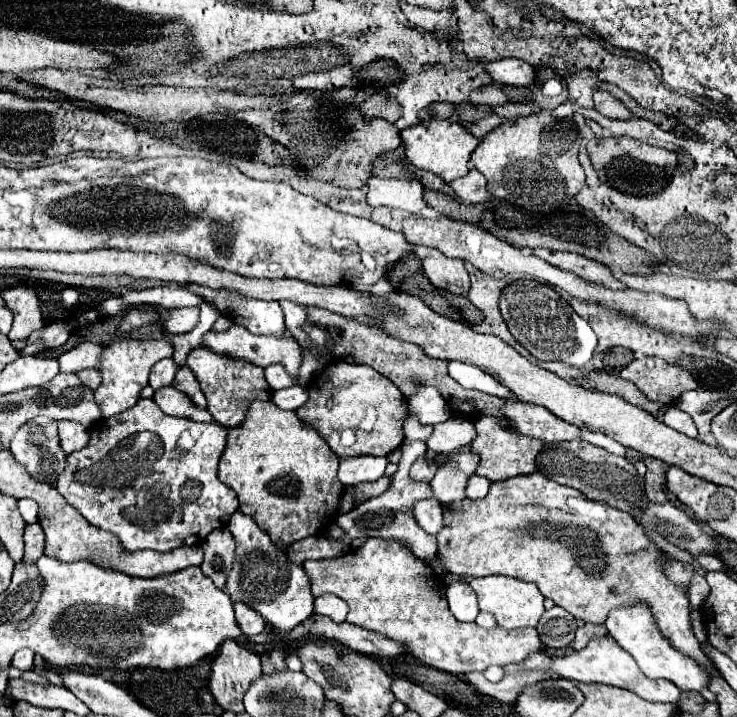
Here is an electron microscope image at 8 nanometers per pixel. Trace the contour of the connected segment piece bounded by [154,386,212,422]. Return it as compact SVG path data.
M166 386L154 392L154 402L160 406L162 412L172 414L172 416L182 416L182 418L192 418L198 422L212 422L212 416L206 408L196 408L184 392L176 390L174 386Z

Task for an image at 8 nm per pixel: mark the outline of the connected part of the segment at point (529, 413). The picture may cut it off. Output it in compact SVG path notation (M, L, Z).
M510 400L502 408L502 412L516 422L516 430L520 430L520 434L544 440L546 444L560 442L560 440L578 440L582 434L582 430L578 426L572 426L572 424L556 418L544 406Z

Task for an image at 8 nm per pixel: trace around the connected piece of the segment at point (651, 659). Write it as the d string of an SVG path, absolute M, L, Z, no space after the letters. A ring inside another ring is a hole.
M636 602L628 608L614 608L608 614L608 620L604 622L608 634L626 650L634 656L634 660L638 662L640 670L648 676L648 678L666 678L672 680L680 690L704 690L708 688L708 680L710 680L710 672L708 668L700 668L700 664L696 664L690 656L684 656L684 652L676 652L672 648L672 644L668 644L668 640L664 640L664 634L660 630L656 630L656 620L652 620L652 612L646 604Z

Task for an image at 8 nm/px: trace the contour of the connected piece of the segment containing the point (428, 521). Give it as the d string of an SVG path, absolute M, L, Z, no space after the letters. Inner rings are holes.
M436 499L421 500L416 502L412 508L418 524L428 532L428 534L436 534L440 532L440 528L444 526L443 509Z

